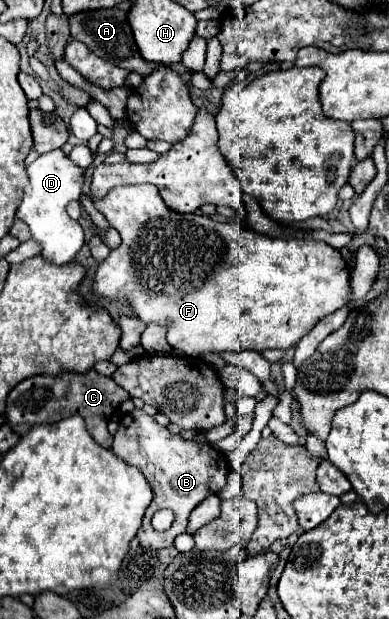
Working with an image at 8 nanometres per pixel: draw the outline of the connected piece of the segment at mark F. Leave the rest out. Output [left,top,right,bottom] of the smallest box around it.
[92,185,350,357]

